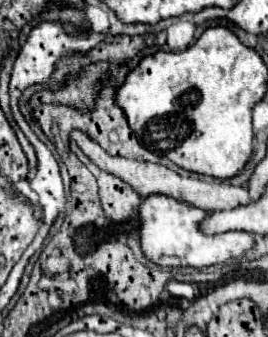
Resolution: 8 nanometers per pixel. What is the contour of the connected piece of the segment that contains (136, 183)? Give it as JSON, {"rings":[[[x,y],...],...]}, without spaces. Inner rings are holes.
{"rings":[[[72,131],[72,139],[78,143],[78,147],[88,155],[88,159],[92,163],[96,163],[102,171],[108,171],[116,177],[120,177],[122,181],[126,181],[140,197],[148,197],[148,195],[168,195],[174,197],[178,201],[186,201],[194,207],[202,207],[206,211],[222,211],[222,209],[234,209],[240,205],[248,205],[252,203],[250,193],[246,187],[232,187],[232,185],[222,185],[222,183],[206,183],[194,177],[182,177],[176,171],[164,167],[164,165],[156,165],[156,163],[148,163],[148,161],[136,161],[136,159],[126,159],[126,157],[114,157],[110,153],[106,153],[96,141],[92,141],[86,133],[82,131]]]}

